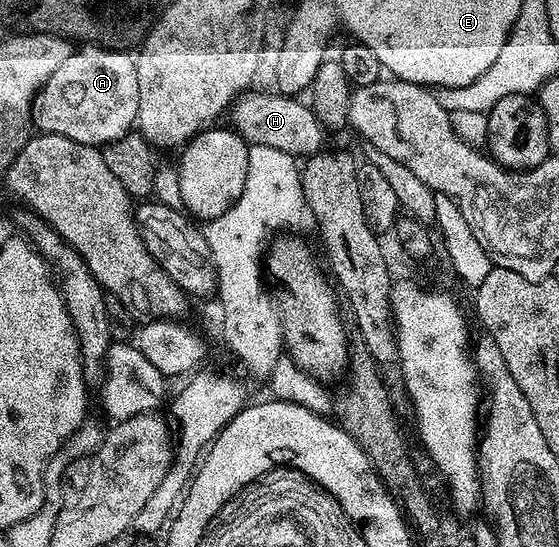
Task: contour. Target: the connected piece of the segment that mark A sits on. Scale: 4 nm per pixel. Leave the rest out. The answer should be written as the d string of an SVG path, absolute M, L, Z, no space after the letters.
M84 46L80 49L73 51L70 58L66 58L66 62L62 62L62 66L58 66L58 70L54 70L54 74L44 84L48 88L48 92L40 89L44 96L36 93L32 102L32 119L40 116L40 121L35 123L35 127L41 133L49 132L50 134L58 134L70 138L79 144L91 144L93 146L103 146L114 142L118 138L125 136L127 132L133 131L136 124L136 115L138 114L138 70L136 69L136 61L127 51L125 52L112 52L110 49L99 48L95 46Z

